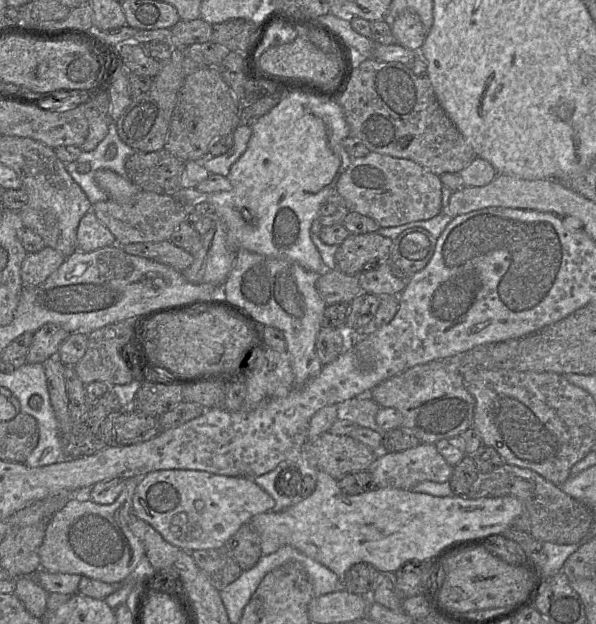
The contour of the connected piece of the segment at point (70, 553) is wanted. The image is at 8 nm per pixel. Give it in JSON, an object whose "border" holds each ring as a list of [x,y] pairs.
{"border":[[[131,477],[115,502],[97,504],[85,493],[71,497],[50,519],[39,549],[40,567],[51,573],[77,574],[108,584],[122,584],[145,557],[145,549],[129,528],[132,498],[141,477]]]}

